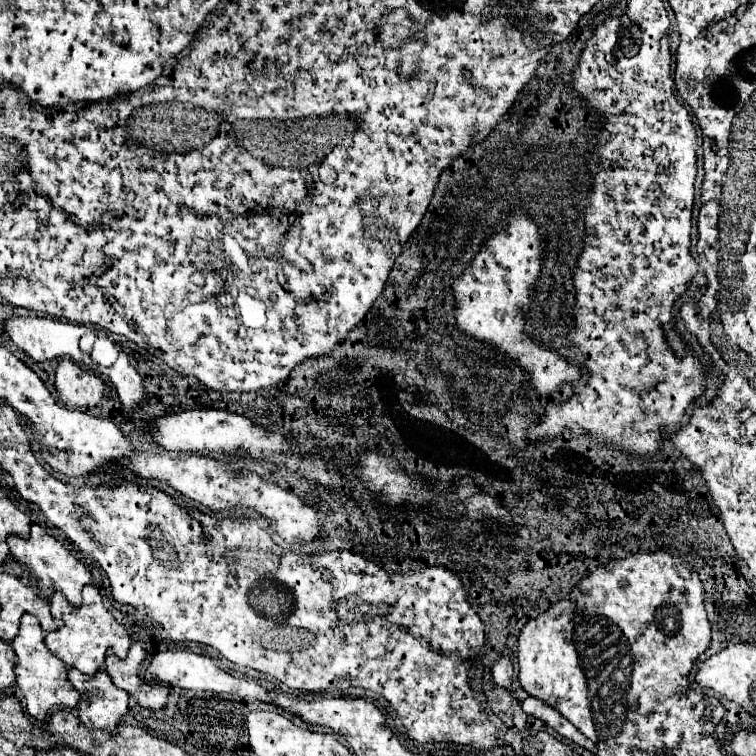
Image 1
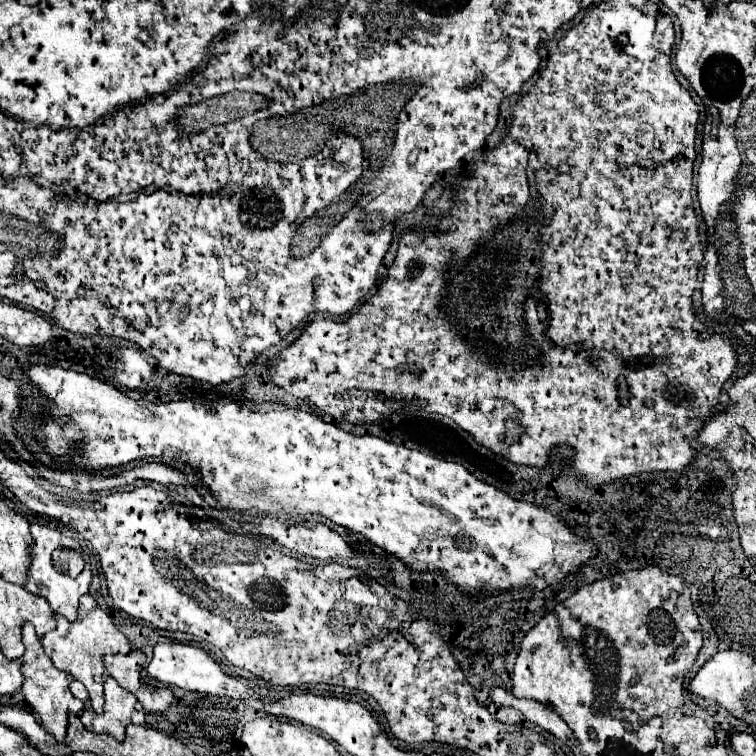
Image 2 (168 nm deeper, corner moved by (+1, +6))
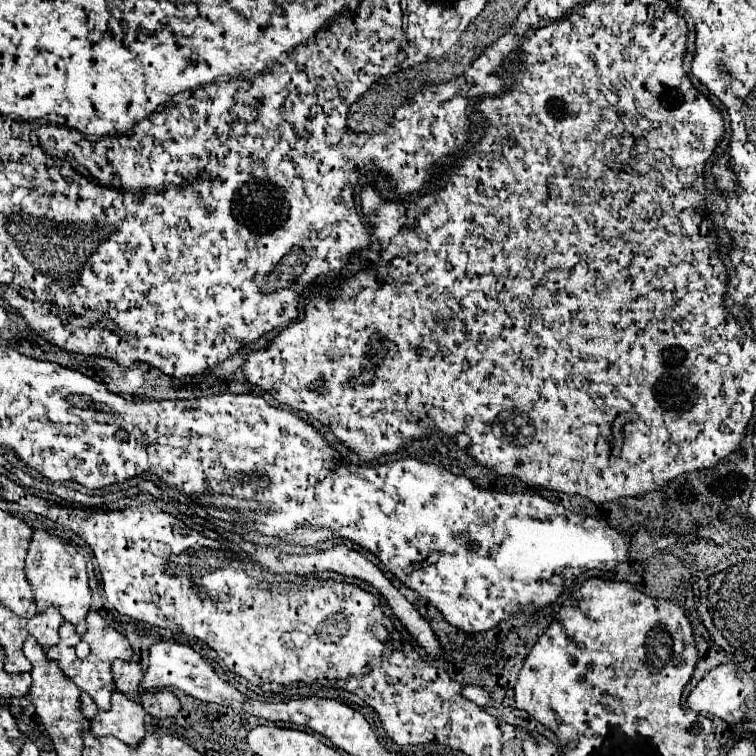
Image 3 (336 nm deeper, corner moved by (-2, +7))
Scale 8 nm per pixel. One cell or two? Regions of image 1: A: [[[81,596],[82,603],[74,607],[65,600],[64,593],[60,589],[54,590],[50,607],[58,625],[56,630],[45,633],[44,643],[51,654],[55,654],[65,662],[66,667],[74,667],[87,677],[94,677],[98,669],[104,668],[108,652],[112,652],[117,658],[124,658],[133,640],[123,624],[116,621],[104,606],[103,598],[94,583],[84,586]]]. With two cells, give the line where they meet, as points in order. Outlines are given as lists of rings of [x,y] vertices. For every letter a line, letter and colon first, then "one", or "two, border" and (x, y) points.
A: one

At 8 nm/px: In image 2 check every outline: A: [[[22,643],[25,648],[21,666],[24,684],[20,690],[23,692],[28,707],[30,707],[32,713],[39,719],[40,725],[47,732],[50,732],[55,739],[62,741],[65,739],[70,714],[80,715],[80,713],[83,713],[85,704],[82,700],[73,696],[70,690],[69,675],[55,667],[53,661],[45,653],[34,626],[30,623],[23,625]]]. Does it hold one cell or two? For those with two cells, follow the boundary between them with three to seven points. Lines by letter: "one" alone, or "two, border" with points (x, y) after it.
A: one

